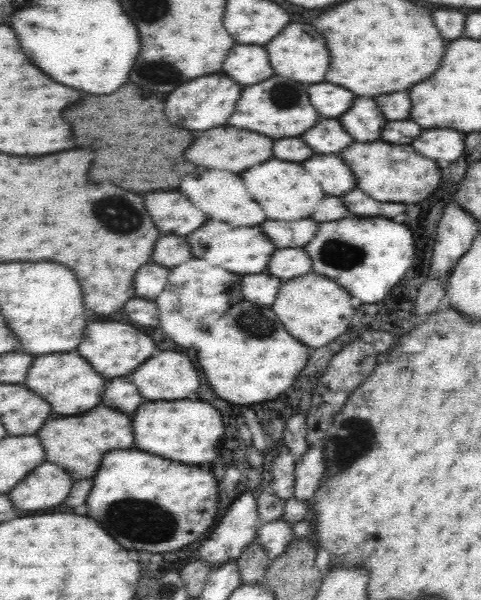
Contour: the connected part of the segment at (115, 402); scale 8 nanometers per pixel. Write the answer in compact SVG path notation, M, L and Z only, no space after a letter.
M125 375L111 379L103 391L103 403L125 415L131 415L133 409L139 405L139 393L131 383L131 377Z

